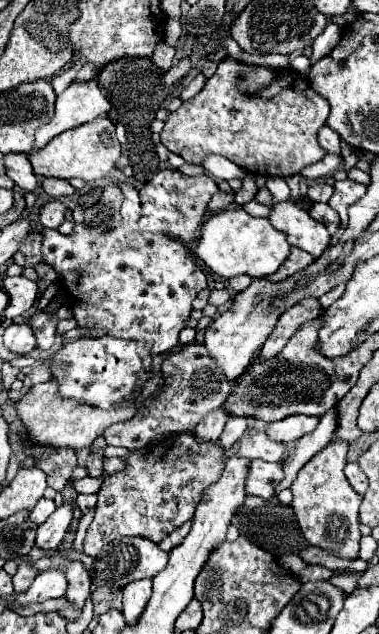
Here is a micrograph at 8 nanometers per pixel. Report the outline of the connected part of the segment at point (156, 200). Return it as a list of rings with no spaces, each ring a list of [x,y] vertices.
[[[163,169],[149,183],[145,183],[139,191],[141,207],[143,207],[143,217],[141,217],[139,225],[145,231],[153,231],[153,233],[161,231],[175,239],[191,243],[203,225],[207,203],[211,201],[213,193],[217,193],[217,191],[219,191],[217,183],[209,175],[187,177],[175,169]]]

